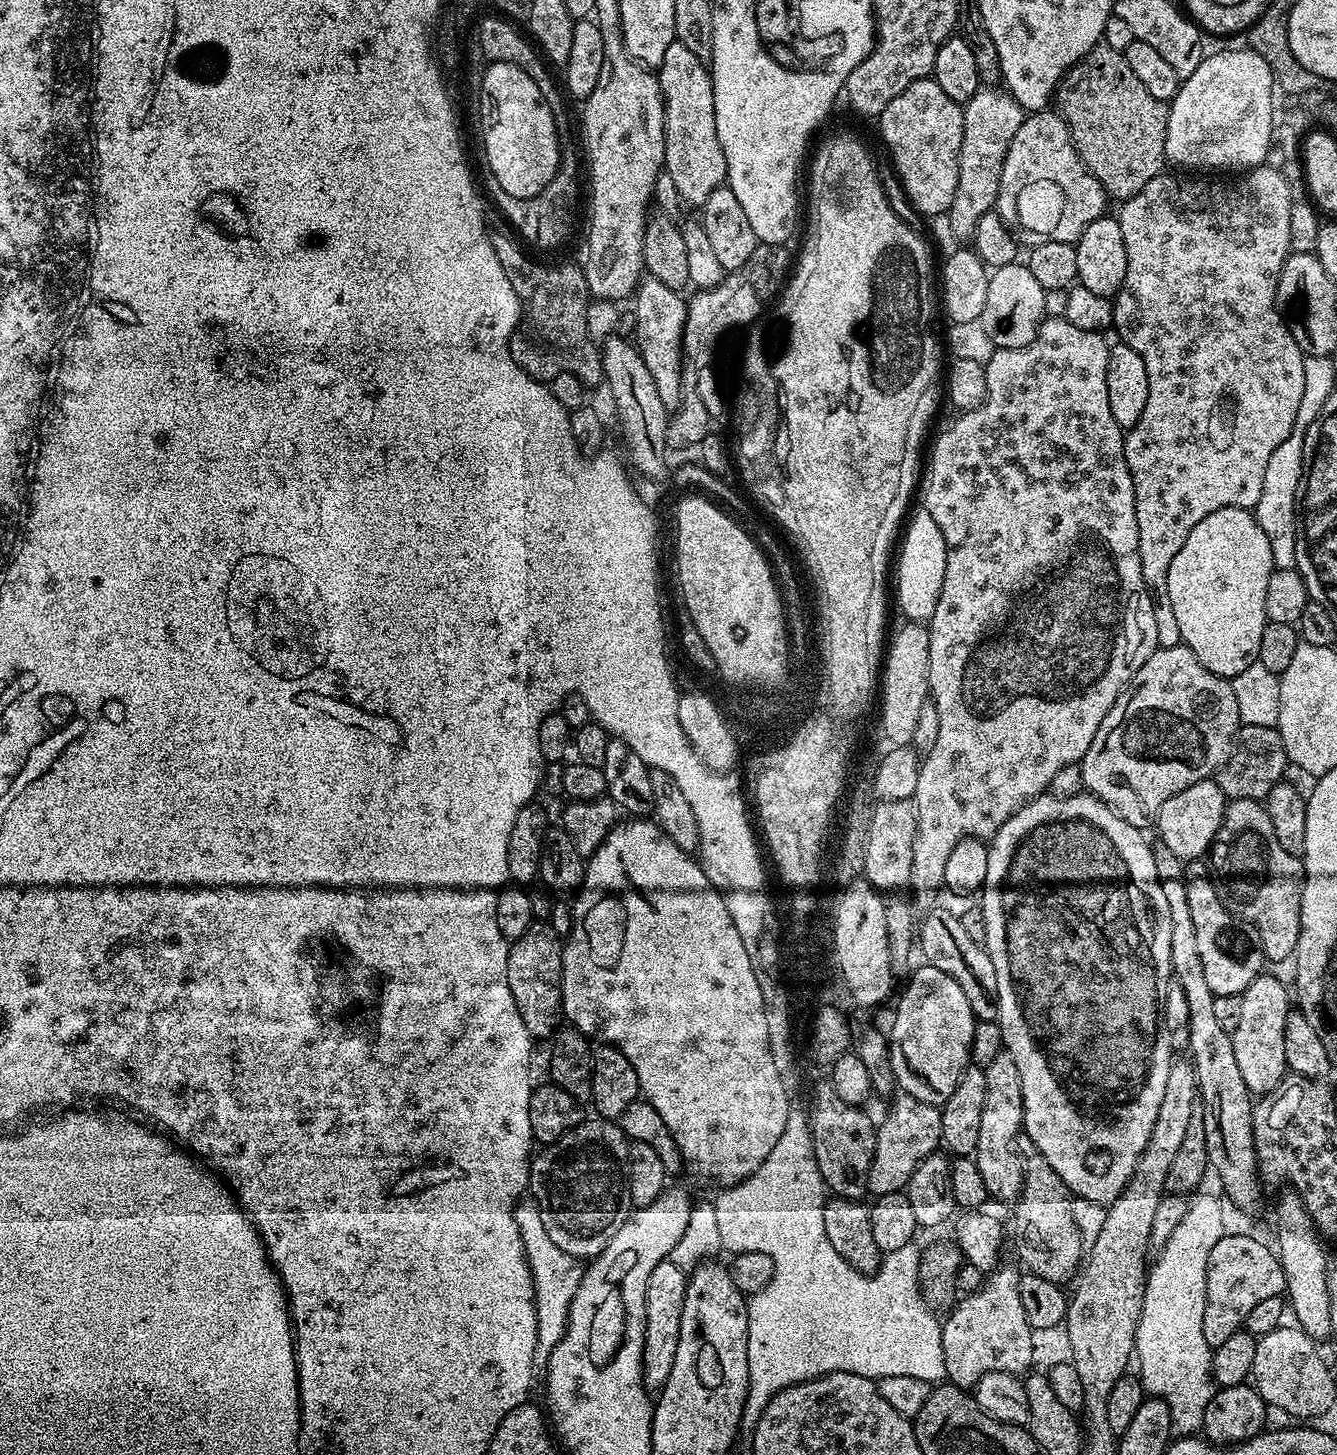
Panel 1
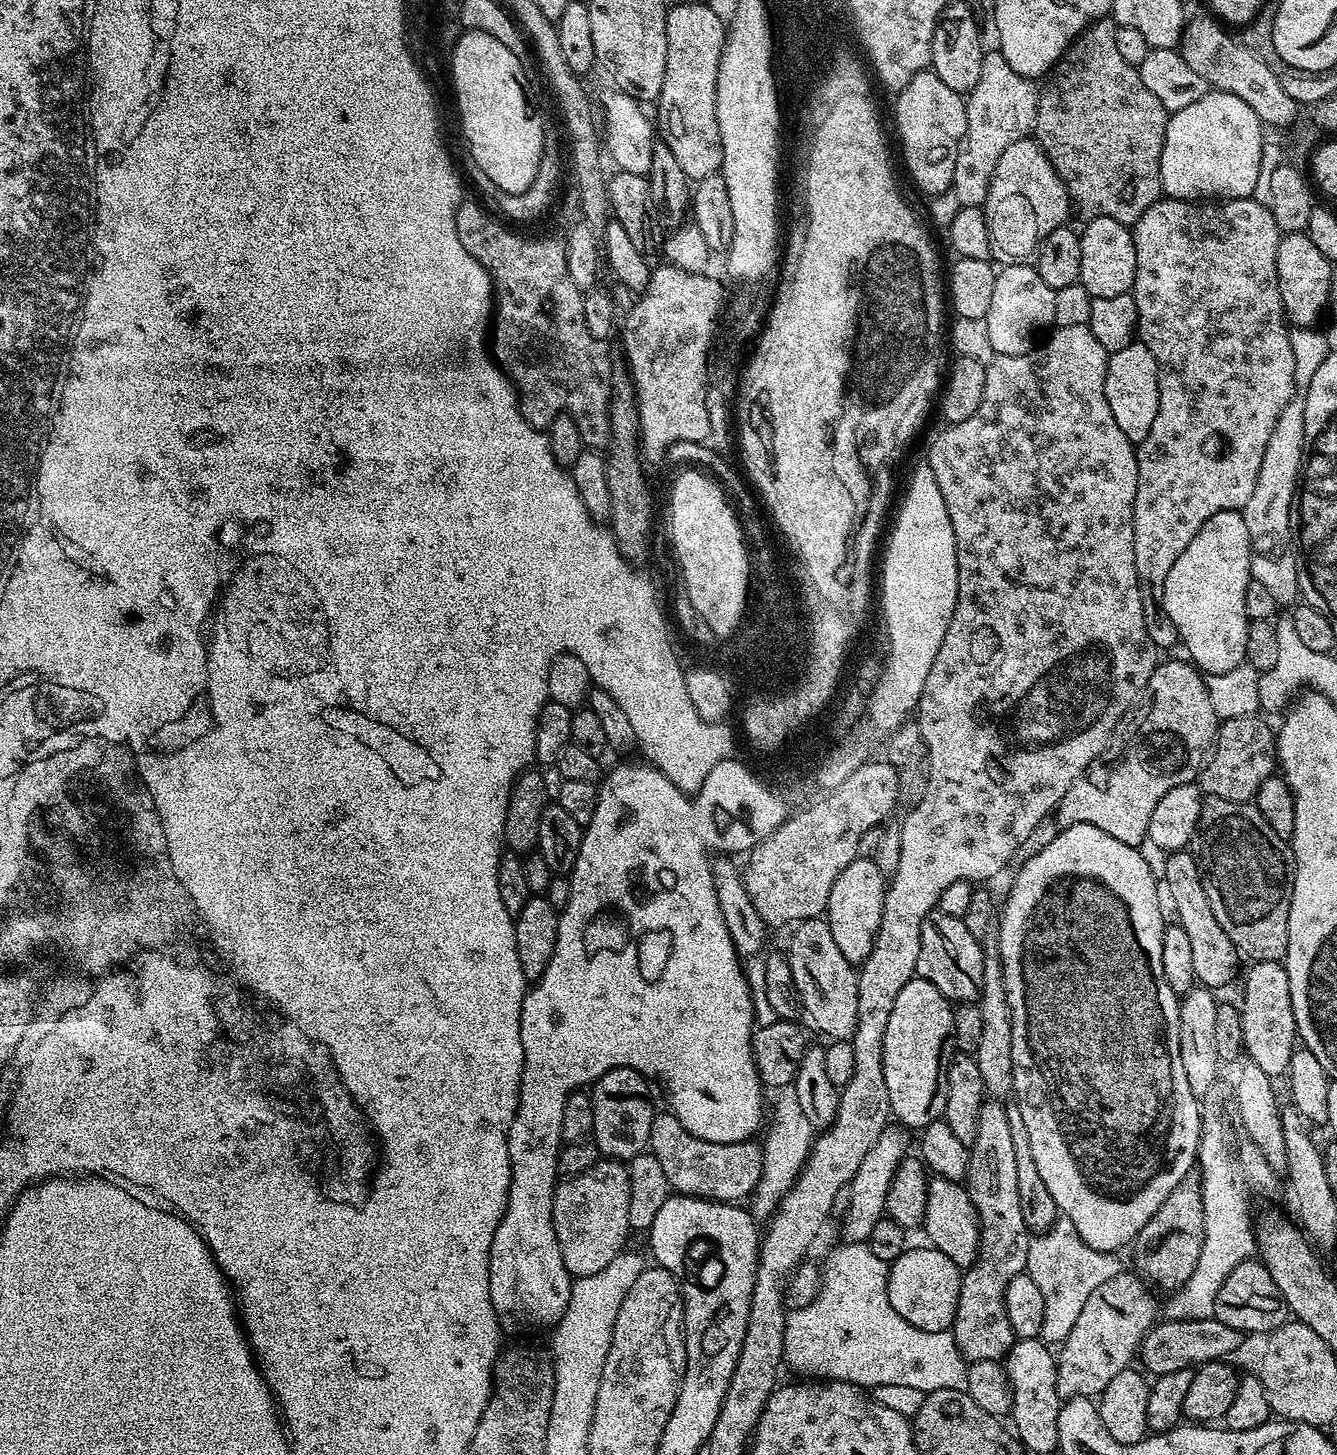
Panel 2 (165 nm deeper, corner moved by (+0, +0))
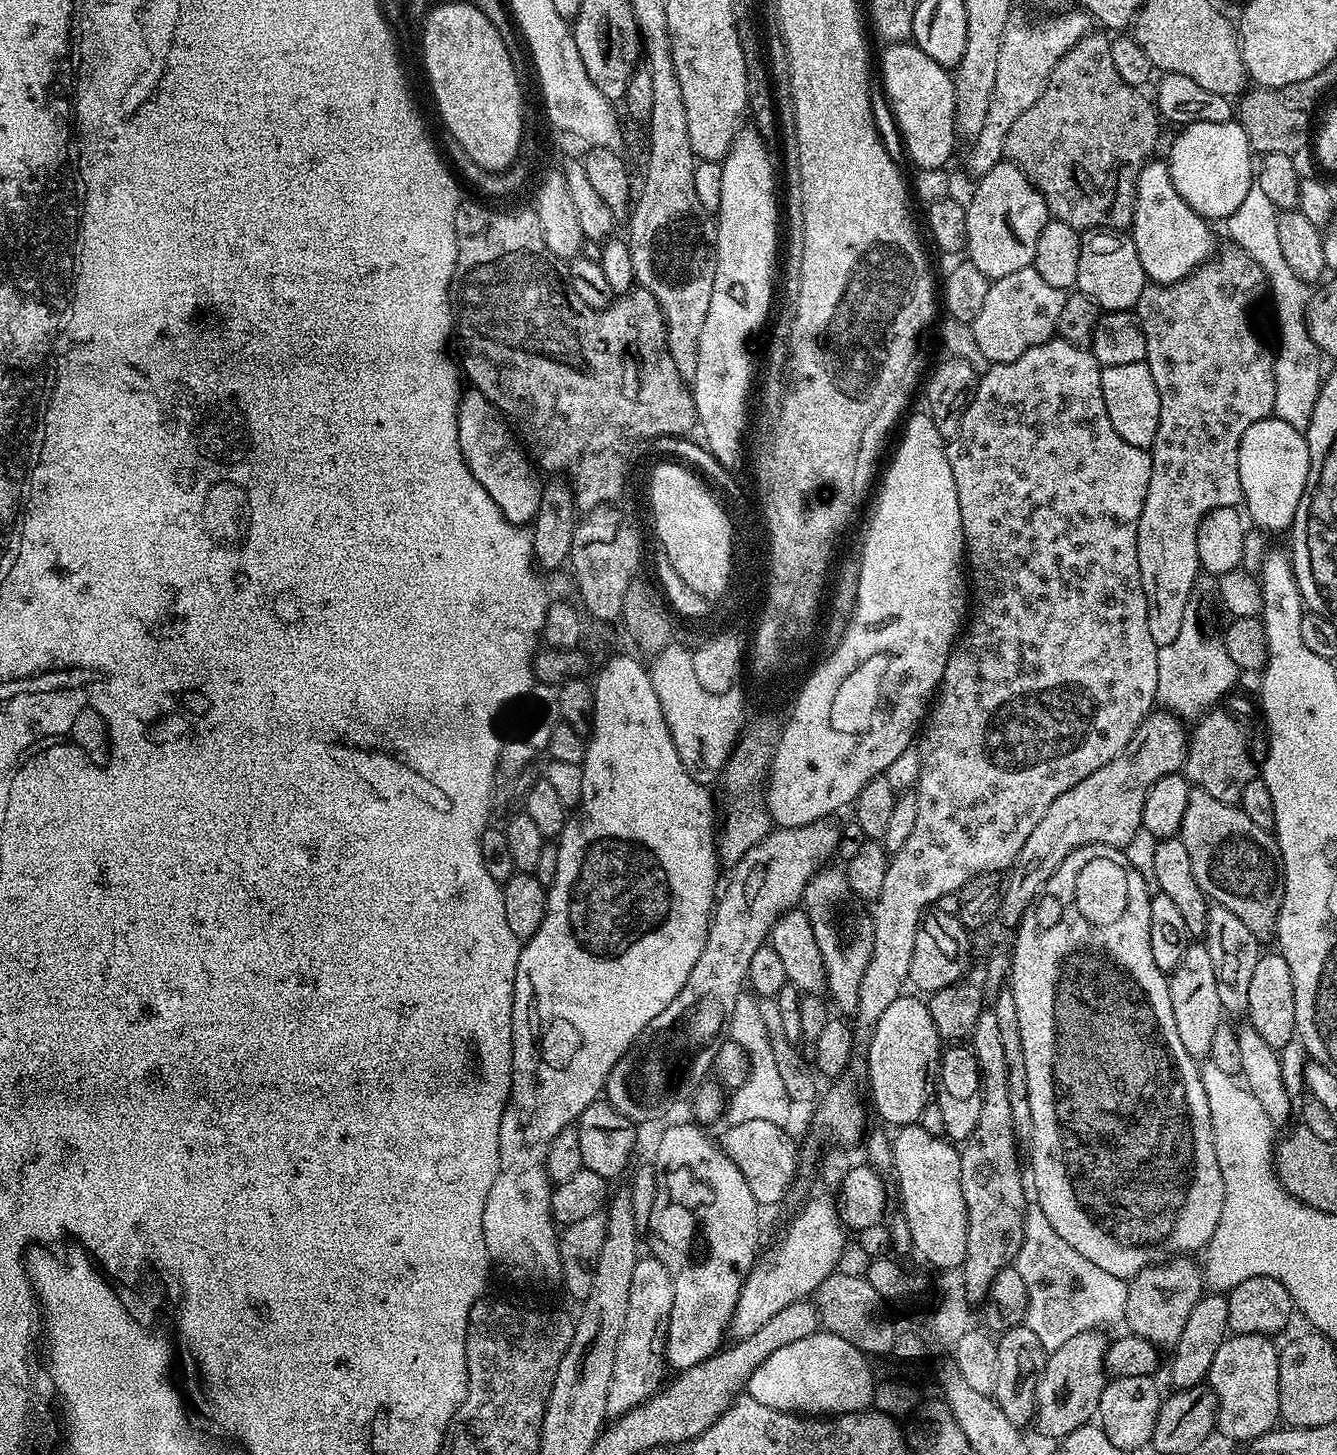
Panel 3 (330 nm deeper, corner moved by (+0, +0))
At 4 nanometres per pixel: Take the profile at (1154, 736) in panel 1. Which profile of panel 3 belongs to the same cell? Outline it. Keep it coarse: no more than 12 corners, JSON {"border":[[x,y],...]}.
{"border":[[1153,711],[1118,758],[1054,798],[996,912],[1015,929],[1074,849],[1127,849],[1158,778],[1181,717]]}

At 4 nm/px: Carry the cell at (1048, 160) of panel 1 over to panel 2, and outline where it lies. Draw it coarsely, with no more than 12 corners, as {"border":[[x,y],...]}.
{"border":[[1032,138],[1006,146],[982,207],[991,259],[1027,261],[1069,223]]}

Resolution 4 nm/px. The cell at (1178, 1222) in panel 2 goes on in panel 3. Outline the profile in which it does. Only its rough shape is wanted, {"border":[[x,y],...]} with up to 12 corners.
{"border":[[1197,1265],[1132,1277],[1123,1323],[1160,1350],[1206,1292]]}

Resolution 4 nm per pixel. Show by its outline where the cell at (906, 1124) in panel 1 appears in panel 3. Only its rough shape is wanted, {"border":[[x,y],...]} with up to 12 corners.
{"border":[[814,1197],[773,1260],[740,1287],[731,1335],[750,1338],[841,1267],[837,1201]]}

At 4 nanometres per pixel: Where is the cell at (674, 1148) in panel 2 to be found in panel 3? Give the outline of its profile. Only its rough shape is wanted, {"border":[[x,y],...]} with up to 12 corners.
{"border":[[774,1122],[725,1127],[718,1143],[757,1204],[796,1180],[796,1144]]}

